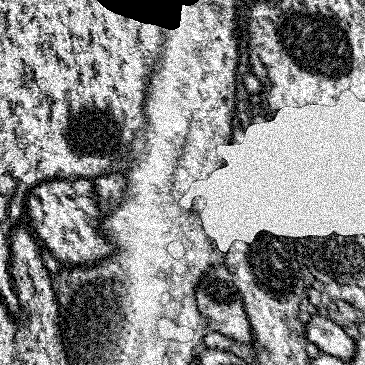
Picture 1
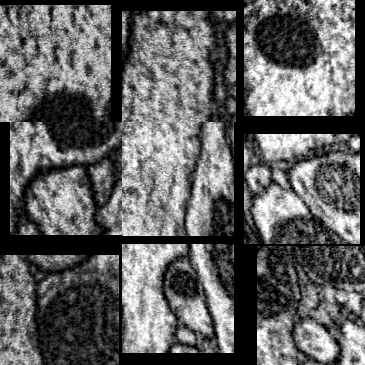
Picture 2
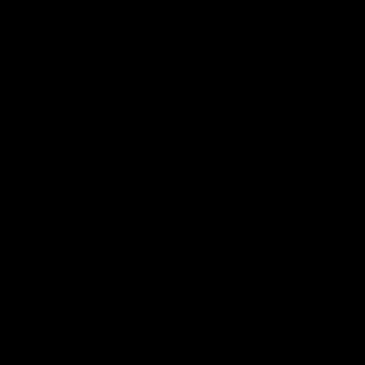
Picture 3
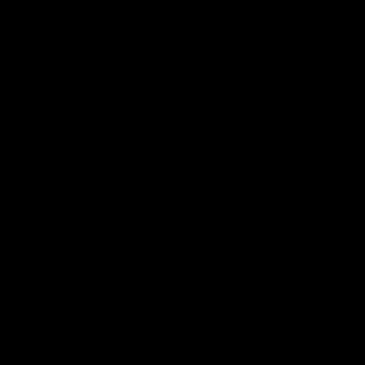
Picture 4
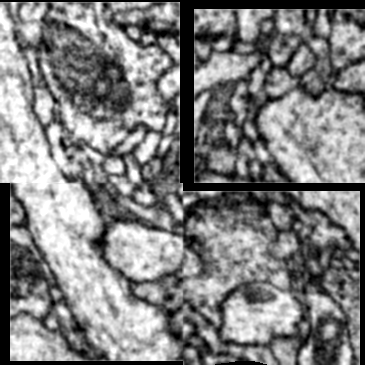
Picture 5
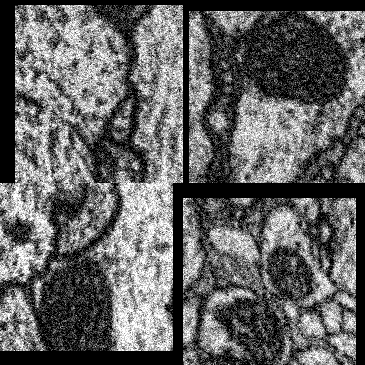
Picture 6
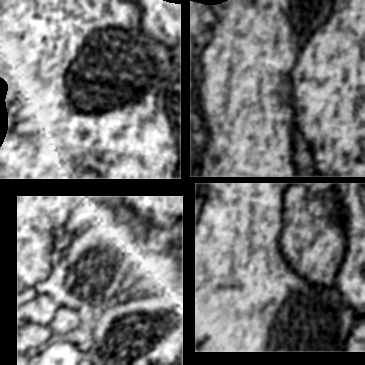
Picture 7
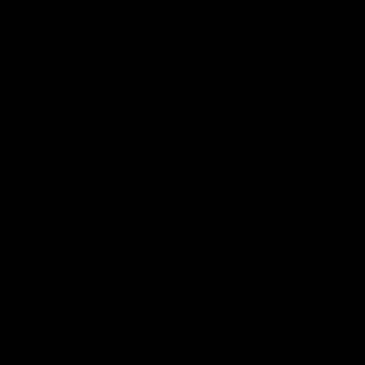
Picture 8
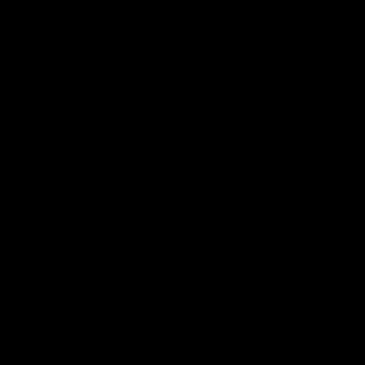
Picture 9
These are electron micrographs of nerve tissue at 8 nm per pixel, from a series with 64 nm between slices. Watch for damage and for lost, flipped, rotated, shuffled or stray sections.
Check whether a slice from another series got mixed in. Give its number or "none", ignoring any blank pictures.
5

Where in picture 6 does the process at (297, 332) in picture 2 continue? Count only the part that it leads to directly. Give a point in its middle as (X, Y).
(320, 364)

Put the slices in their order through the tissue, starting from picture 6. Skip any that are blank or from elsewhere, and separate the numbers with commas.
6, 7, 1, 2

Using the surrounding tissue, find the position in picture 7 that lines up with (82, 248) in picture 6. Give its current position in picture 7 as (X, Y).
(305, 285)

